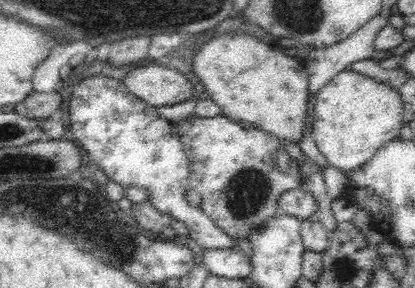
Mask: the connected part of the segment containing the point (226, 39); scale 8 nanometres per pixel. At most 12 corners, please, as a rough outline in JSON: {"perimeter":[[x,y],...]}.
{"perimeter":[[218,34],[191,71],[222,114],[299,142],[302,59]]}

